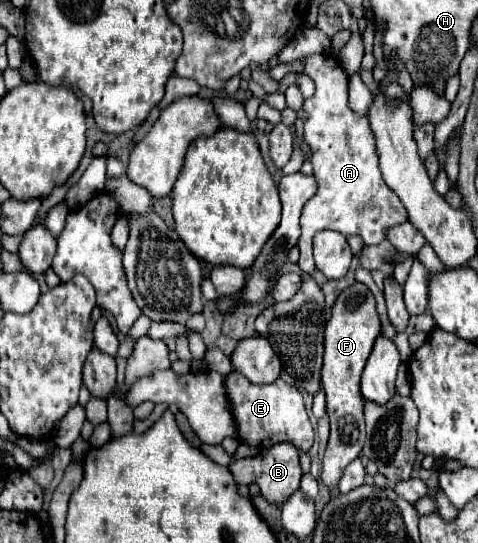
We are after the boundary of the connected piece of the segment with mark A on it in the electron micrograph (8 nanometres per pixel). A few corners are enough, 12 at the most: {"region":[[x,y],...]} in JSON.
{"region":[[333,55],[315,81],[303,135],[317,193],[303,207],[299,267],[317,231],[379,245],[407,221],[381,177],[367,117],[349,107]]}

